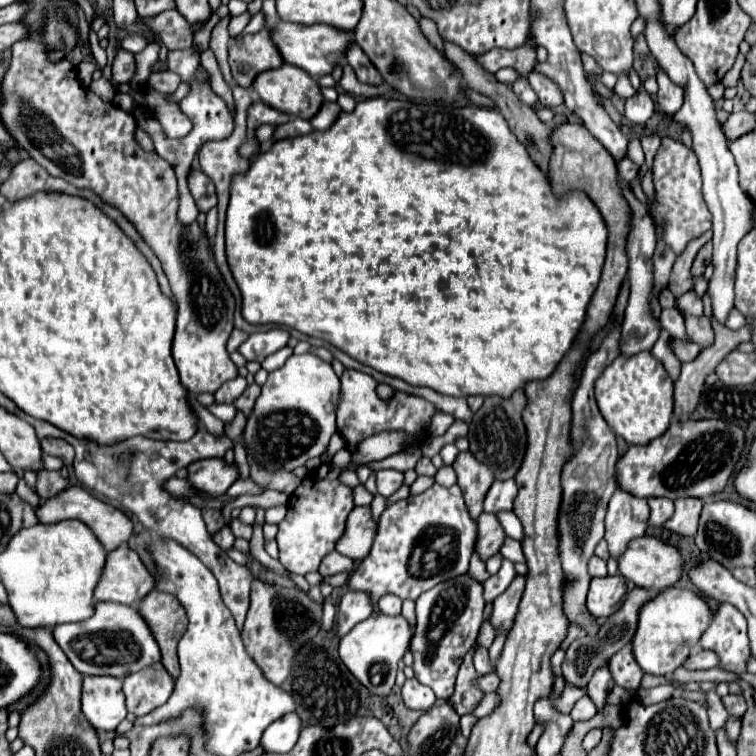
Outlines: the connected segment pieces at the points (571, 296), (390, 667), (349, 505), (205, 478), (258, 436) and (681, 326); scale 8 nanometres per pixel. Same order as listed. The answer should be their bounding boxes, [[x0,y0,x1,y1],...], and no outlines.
[[225,97,607,399],[339,613,413,695],[277,463,355,573],[187,459,237,497],[243,353,341,473],[659,307,689,341]]

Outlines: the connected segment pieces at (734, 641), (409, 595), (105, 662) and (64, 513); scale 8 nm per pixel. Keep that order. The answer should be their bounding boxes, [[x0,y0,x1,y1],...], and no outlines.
[[699,603,751,673],[349,483,477,611],[53,603,161,679],[35,485,133,551]]

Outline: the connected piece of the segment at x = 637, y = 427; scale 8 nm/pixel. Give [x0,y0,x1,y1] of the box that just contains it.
[595,353,673,445]

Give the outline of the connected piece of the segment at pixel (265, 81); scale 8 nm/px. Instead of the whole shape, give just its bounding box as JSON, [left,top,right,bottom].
[253,63,323,121]

